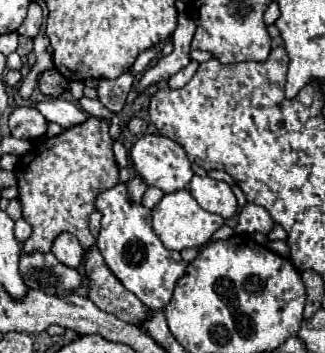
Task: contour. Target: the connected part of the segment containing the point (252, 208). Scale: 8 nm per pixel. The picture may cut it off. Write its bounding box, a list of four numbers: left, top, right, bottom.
[237,204,275,234]

